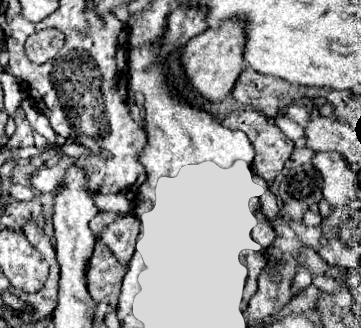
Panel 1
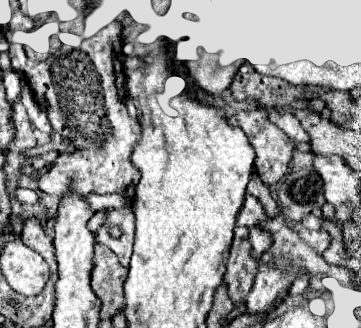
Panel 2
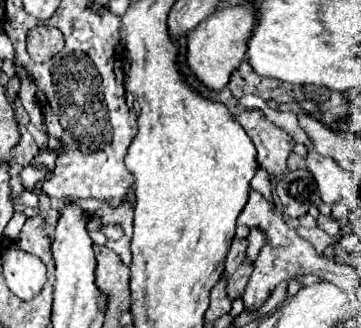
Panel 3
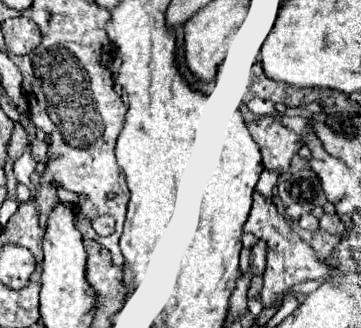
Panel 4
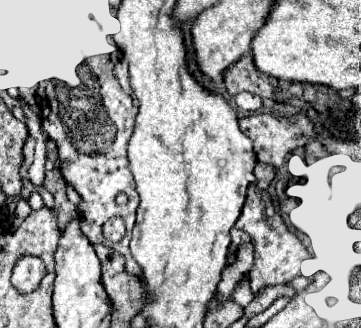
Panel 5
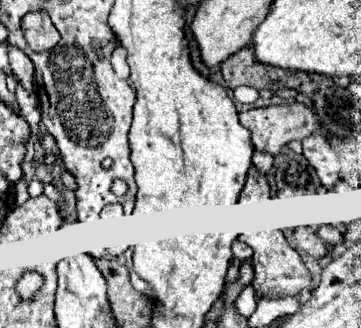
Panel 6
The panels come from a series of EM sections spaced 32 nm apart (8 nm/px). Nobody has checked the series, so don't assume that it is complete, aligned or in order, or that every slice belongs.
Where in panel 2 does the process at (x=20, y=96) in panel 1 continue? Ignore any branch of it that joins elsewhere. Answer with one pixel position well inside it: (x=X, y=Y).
(x=13, y=82)

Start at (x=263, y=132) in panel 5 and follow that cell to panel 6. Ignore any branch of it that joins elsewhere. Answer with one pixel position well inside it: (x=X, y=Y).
(x=273, y=127)

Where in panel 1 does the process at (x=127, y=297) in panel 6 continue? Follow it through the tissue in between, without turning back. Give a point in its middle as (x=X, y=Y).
(x=105, y=278)

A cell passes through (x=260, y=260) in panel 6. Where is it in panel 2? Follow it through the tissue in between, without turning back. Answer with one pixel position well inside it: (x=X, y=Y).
(x=289, y=258)

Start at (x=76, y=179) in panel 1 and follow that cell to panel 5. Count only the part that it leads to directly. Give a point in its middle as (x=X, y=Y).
(x=82, y=310)

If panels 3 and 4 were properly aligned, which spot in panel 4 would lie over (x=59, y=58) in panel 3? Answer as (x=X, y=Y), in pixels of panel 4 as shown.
(x=38, y=49)

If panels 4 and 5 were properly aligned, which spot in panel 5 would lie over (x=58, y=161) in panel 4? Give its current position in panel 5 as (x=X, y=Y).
(x=69, y=166)

